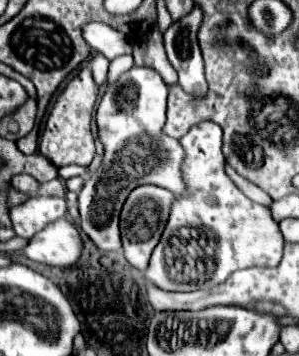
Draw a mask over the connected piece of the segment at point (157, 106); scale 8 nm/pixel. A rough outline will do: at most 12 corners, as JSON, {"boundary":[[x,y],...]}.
{"boundary":[[133,67],[107,87],[101,169],[79,193],[81,229],[121,249],[131,189],[181,191],[165,139],[167,83]]}

